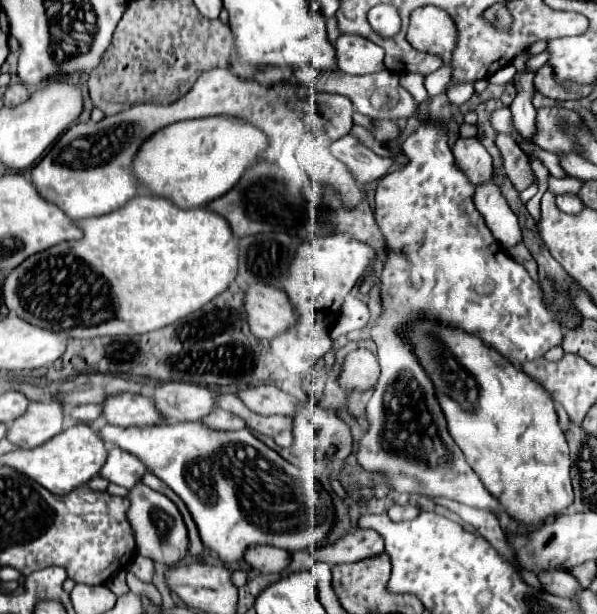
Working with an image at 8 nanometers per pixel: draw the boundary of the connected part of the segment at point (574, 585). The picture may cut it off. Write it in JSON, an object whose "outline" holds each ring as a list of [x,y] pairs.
{"outline":[[[555,570],[555,572],[541,572],[539,576],[543,590],[549,594],[557,594],[561,598],[575,598],[577,590],[581,590],[579,580],[565,570]]]}

